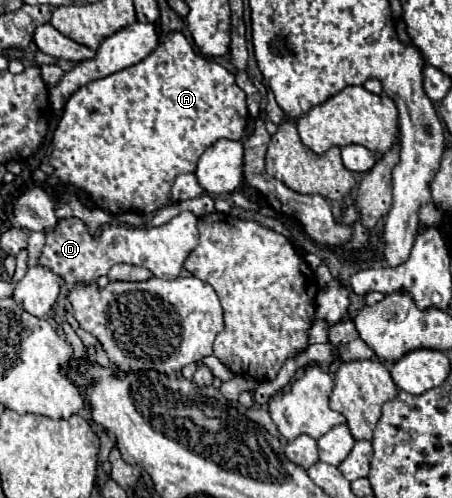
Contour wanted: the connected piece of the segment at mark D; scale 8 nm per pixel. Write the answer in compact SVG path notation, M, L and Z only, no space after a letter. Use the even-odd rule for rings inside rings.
M179 212L173 220L159 228L135 228L127 224L109 224L101 228L97 236L89 234L89 228L79 218L63 218L57 228L47 232L45 246L39 256L39 266L49 268L65 284L91 284L99 276L107 276L115 264L133 264L151 270L157 278L173 280L179 276L185 258L197 246L197 216L191 212Z

